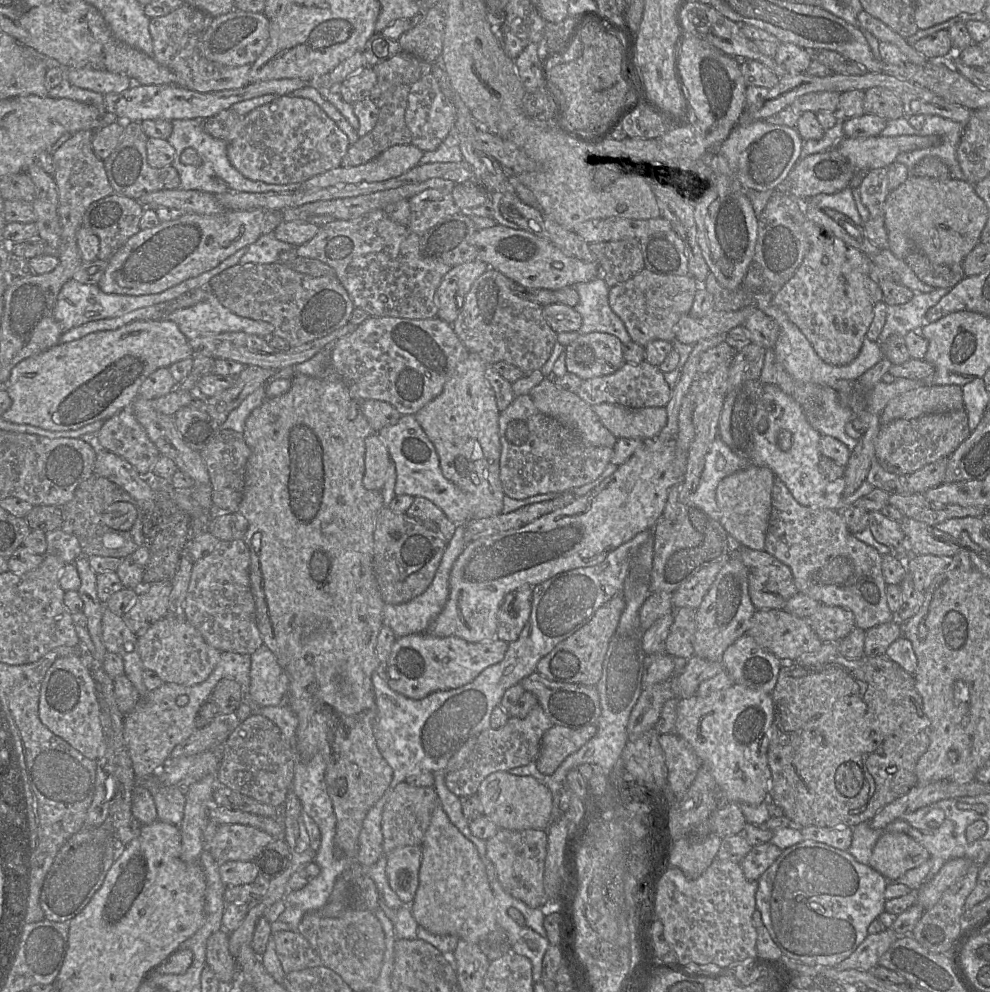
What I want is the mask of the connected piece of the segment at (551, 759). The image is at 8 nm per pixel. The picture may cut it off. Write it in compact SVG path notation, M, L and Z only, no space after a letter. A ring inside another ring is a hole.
M595 724L577 728L553 726L547 730L540 744L540 751L535 760L539 772L552 775L562 762L578 751L597 733Z

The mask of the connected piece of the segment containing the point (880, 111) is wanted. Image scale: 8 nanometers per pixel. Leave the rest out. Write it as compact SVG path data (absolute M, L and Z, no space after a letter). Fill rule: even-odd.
M873 87L865 91L864 110L886 120L904 116L901 99L893 91L884 87Z

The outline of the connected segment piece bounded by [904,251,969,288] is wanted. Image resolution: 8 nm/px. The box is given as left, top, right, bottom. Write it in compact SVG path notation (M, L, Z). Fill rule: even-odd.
M912 251L904 262L925 284L934 288L953 288L966 276L962 263L937 265L920 251Z

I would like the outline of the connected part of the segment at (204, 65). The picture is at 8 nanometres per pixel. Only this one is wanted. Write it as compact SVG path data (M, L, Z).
M182 4L171 13L150 19L149 32L153 41L153 58L167 67L175 76L174 84L189 90L207 93L246 86L251 65L224 66L205 58L198 49L198 43L214 17Z

